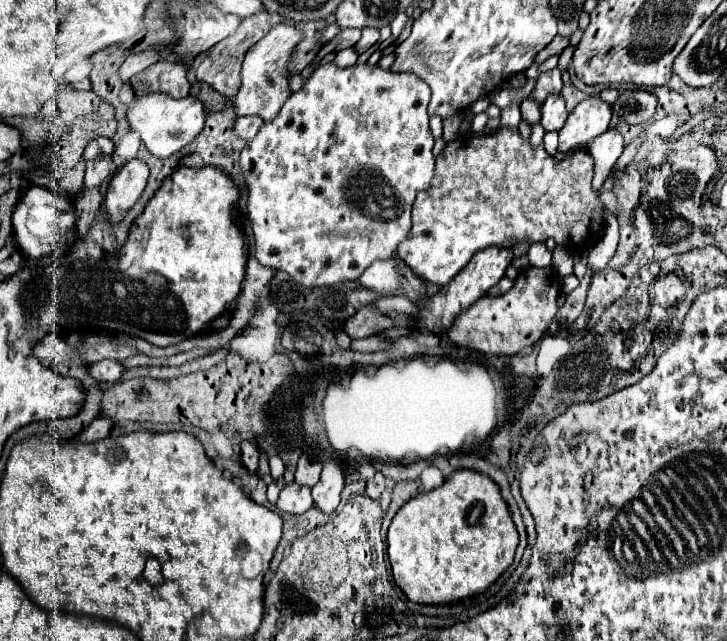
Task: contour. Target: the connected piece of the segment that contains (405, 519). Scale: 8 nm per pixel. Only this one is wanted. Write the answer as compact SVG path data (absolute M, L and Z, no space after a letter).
M469 469L455 471L441 487L419 493L411 499L411 503L405 503L393 517L387 531L387 555L393 579L409 601L423 605L445 605L483 593L513 563L517 543L517 529L499 485L487 475Z

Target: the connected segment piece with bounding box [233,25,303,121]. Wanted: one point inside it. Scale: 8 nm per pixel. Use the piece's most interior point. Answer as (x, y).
(264, 89)

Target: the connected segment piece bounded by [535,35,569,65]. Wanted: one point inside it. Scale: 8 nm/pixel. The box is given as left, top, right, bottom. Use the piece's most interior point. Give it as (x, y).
(559, 43)

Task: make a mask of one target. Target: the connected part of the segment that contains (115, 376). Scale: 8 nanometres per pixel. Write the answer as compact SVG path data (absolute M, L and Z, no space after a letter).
M99 361L89 365L89 371L91 371L91 377L95 377L99 383L117 383L121 381L125 367L117 361Z

